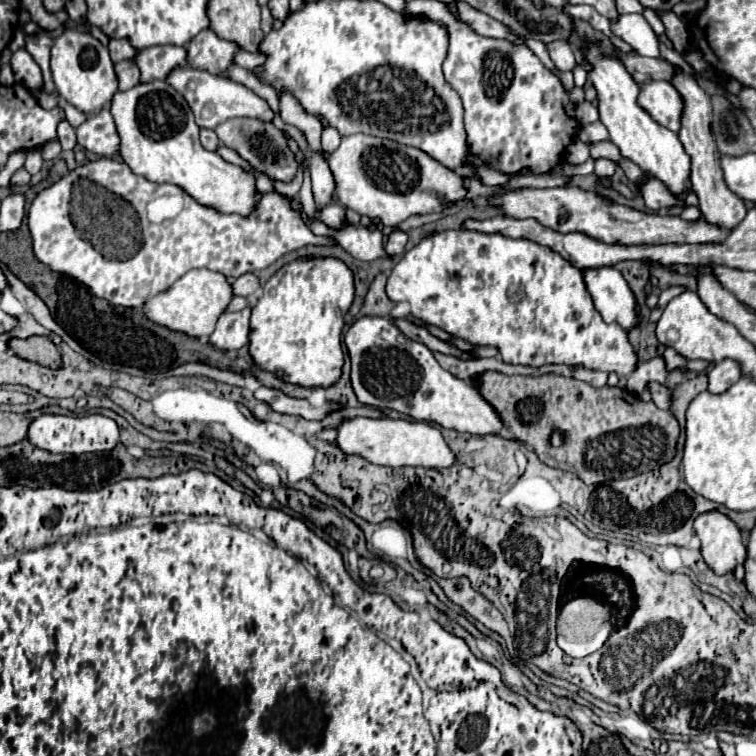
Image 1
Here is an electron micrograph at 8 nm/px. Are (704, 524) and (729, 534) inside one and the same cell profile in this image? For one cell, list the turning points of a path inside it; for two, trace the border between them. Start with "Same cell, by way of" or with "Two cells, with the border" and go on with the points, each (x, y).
Same cell, by way of (712, 535)

